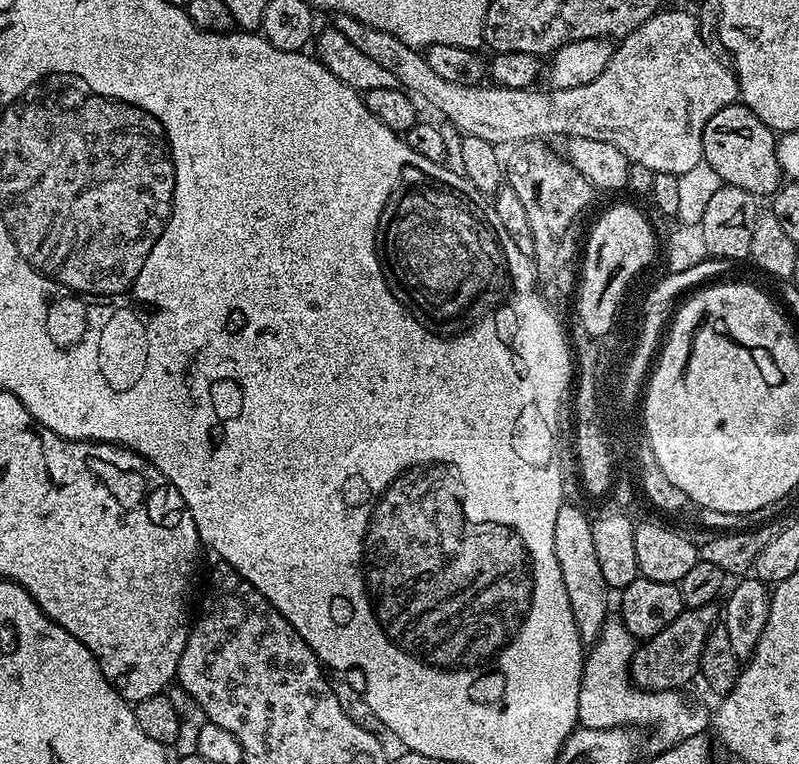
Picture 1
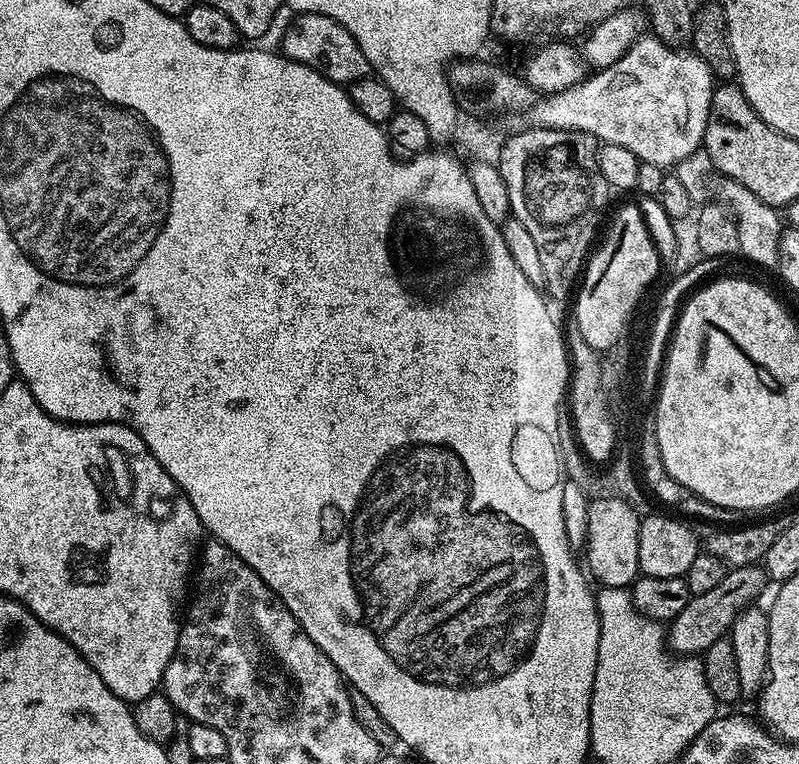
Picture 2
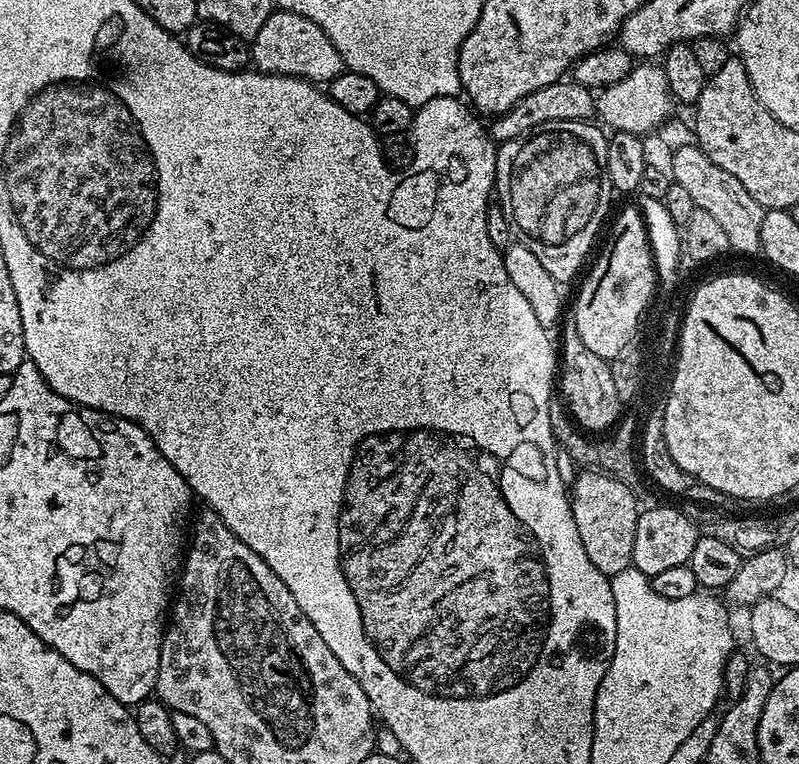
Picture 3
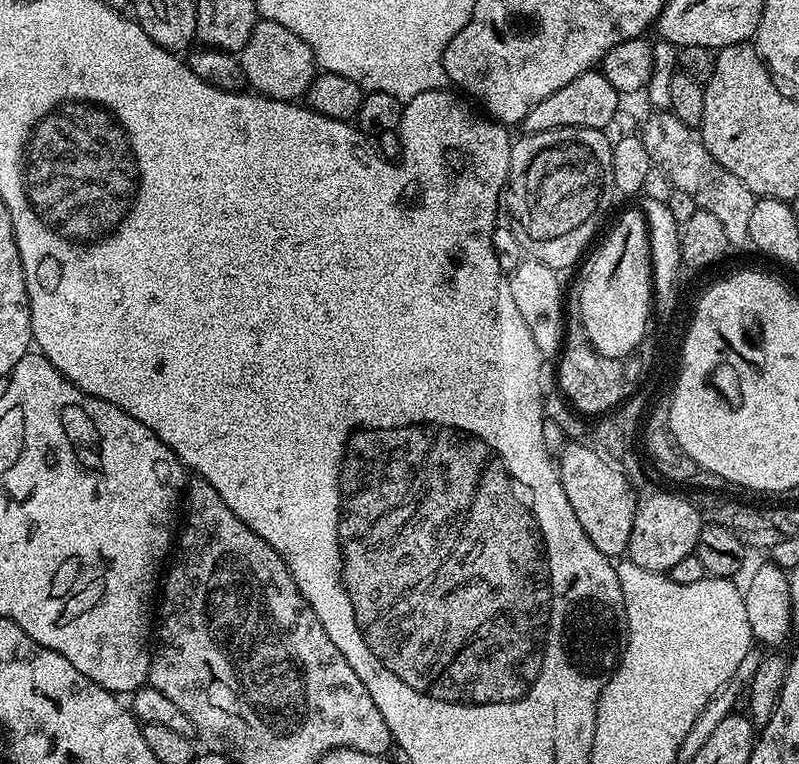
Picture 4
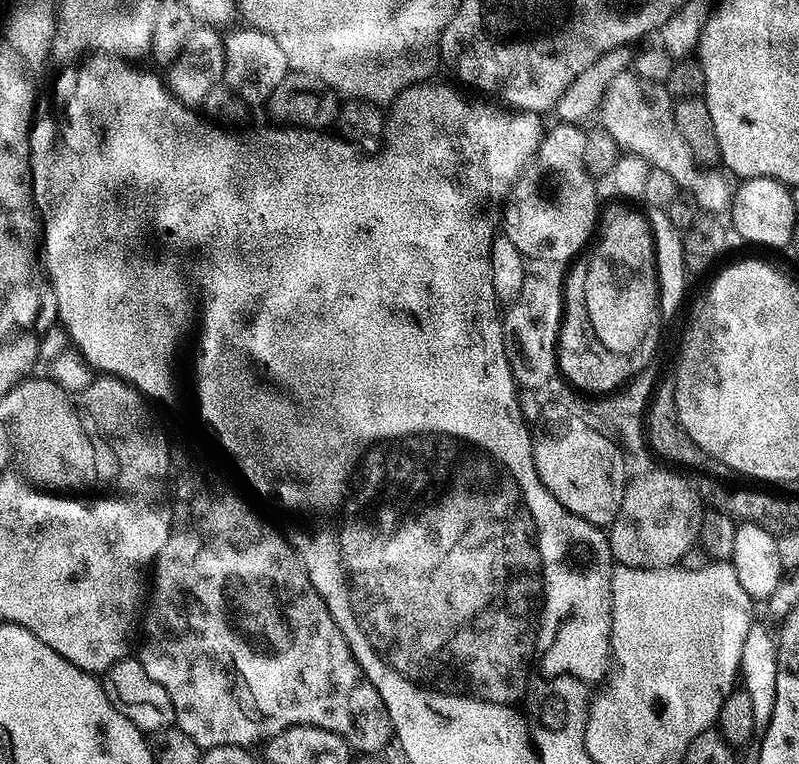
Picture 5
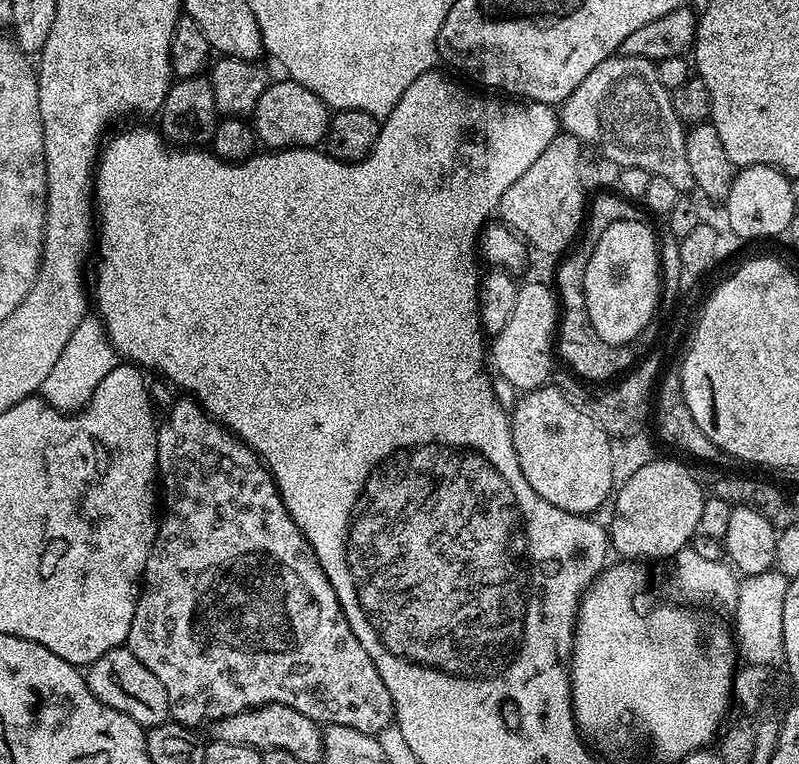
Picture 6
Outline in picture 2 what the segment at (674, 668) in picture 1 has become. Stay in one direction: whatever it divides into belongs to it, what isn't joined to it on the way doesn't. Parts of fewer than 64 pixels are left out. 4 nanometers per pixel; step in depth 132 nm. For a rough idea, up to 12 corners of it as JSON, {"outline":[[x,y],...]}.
{"outline":[[763,567],[725,571],[670,624],[678,654],[703,654],[731,633],[769,583]]}

